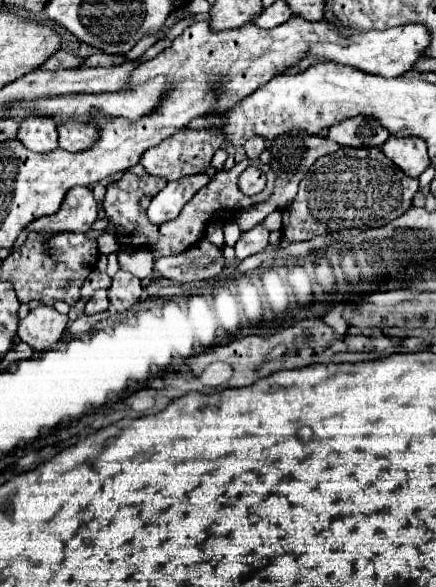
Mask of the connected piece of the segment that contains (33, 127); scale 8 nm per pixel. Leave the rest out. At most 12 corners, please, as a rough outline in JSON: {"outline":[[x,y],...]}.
{"outline":[[25,117],[17,139],[31,151],[57,149],[51,117]]}

